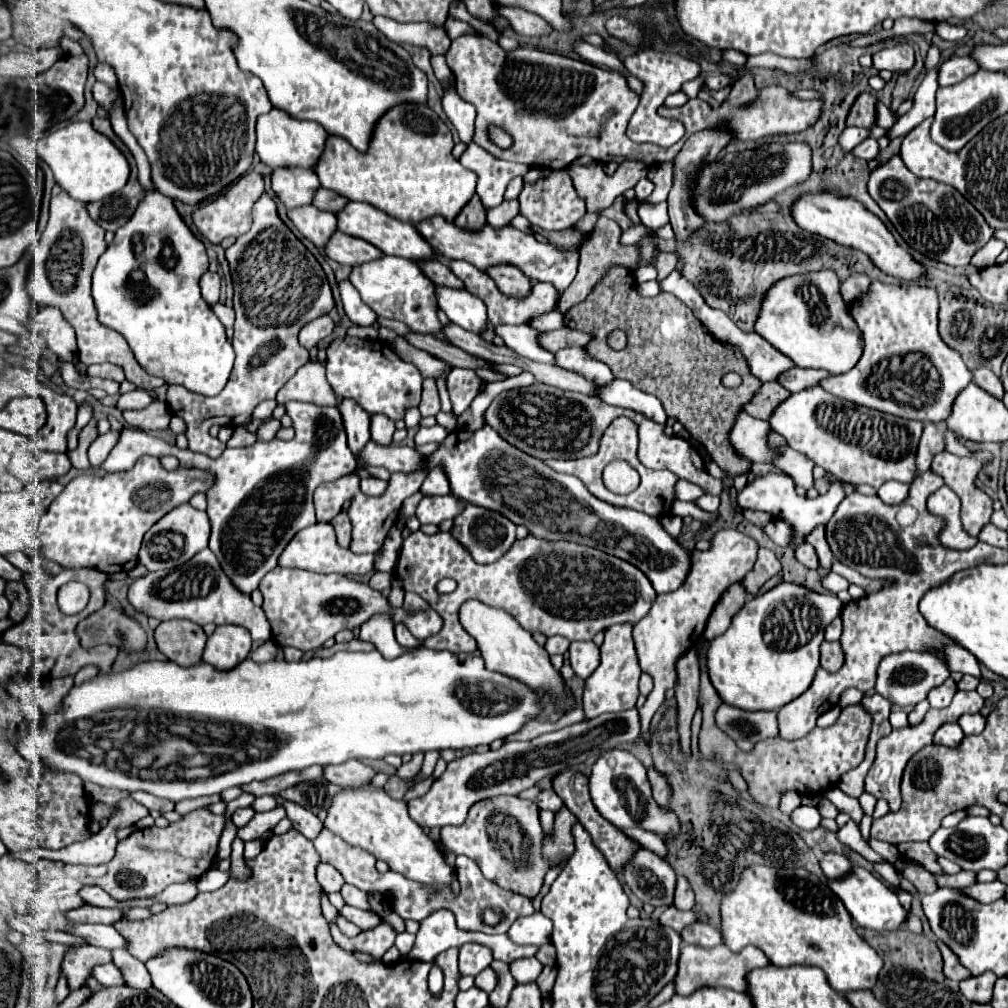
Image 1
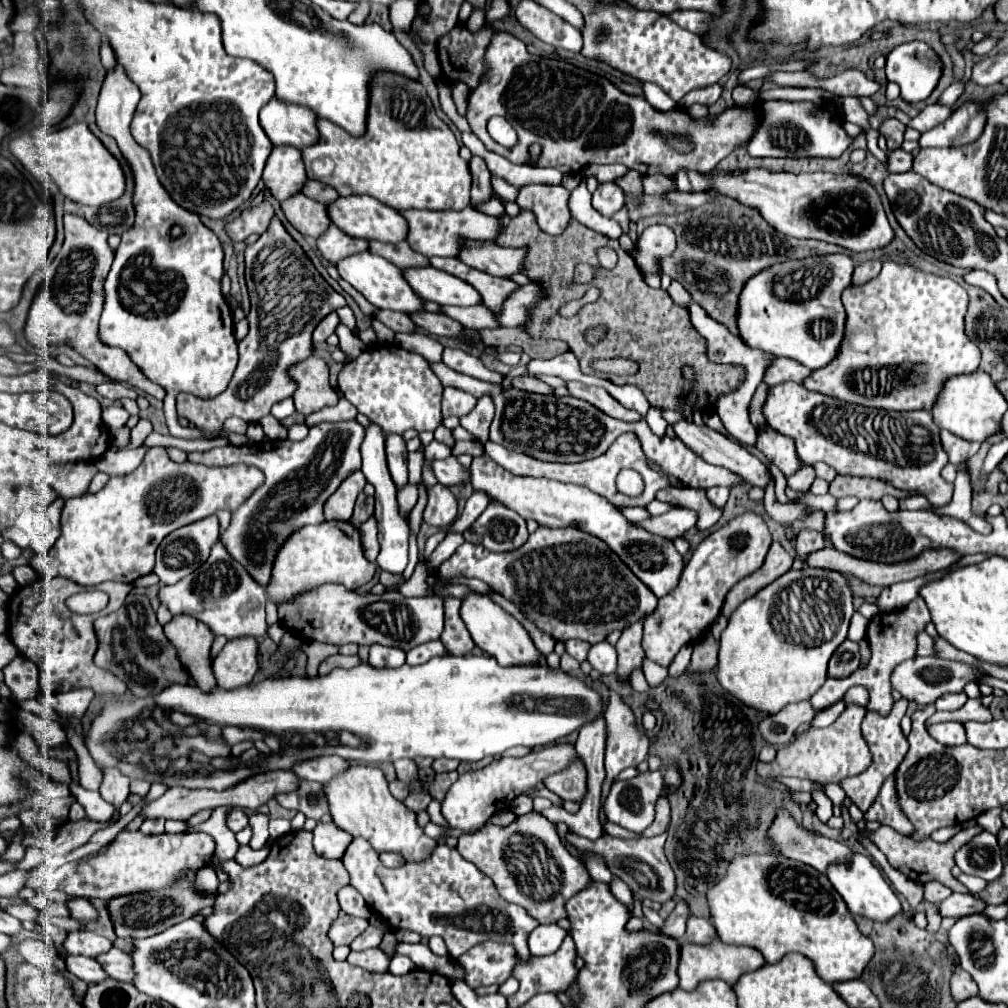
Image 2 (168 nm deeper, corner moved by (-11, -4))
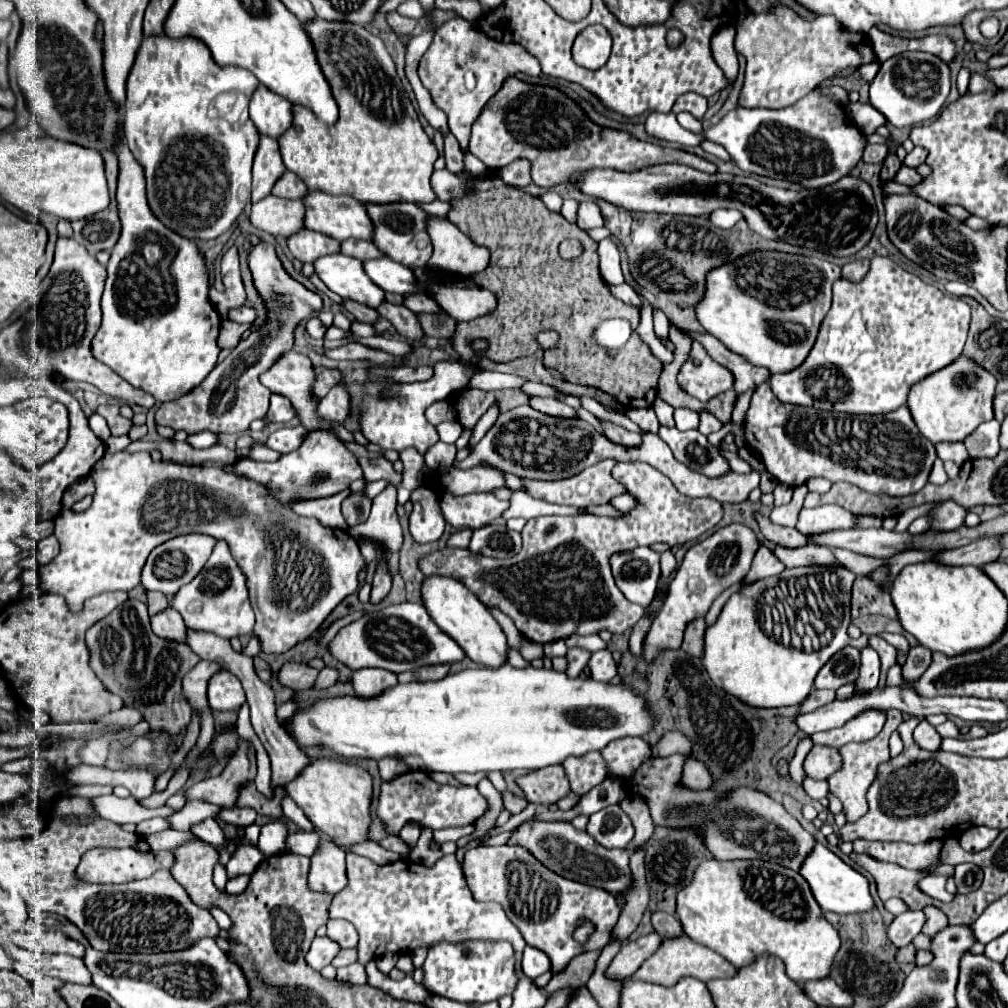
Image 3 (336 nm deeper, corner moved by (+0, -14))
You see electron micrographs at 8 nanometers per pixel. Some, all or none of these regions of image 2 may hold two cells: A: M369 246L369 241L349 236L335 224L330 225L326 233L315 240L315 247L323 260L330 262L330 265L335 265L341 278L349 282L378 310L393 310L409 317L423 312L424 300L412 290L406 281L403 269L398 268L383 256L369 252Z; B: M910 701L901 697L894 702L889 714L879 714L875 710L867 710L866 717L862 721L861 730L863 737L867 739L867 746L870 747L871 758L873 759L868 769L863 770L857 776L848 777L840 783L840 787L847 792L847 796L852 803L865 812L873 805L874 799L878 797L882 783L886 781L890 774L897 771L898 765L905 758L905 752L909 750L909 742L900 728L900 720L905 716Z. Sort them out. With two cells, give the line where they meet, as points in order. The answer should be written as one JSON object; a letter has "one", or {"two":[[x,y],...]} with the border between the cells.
{"A":{"two":[[368,251],[350,254],[342,258],[335,265]]},"B":"one"}

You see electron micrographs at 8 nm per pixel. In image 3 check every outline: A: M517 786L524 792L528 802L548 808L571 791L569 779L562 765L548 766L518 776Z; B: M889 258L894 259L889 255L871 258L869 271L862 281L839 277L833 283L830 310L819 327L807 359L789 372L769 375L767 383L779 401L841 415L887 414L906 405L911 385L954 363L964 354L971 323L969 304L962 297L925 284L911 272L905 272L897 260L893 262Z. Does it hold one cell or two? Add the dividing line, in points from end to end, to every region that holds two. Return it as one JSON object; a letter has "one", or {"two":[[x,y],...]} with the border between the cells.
{"A":"one","B":"one"}

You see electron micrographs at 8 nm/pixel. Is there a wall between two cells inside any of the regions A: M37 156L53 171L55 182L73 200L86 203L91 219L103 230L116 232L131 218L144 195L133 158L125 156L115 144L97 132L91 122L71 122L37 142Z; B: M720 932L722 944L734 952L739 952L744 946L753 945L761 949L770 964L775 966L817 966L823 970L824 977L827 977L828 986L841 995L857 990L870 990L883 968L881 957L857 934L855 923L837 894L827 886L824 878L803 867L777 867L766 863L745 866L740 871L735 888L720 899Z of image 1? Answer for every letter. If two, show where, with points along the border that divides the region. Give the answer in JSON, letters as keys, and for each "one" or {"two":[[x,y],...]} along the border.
{"A":{"two":[[125,156],[129,164],[129,174],[124,186],[109,196],[86,203]]},"B":"one"}

